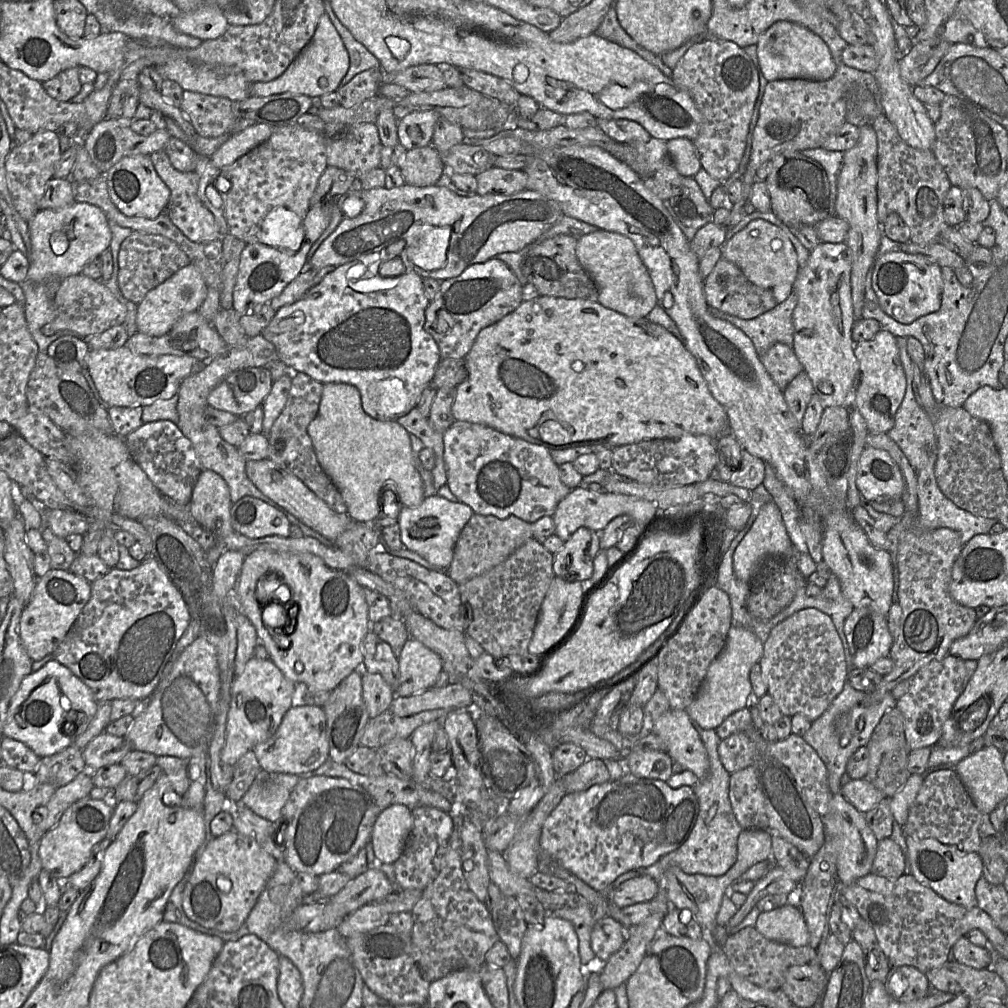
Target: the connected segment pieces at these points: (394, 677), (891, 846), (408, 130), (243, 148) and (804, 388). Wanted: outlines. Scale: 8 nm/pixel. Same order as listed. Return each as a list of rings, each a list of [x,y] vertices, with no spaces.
[[[369,631],[363,640],[362,650],[366,672],[380,674],[391,688],[396,686],[399,679],[399,662],[389,644]]]
[[[889,837],[878,841],[871,873],[887,879],[897,879],[904,874],[904,855]]]
[[[433,110],[410,112],[397,122],[399,144],[407,150],[430,145],[440,117],[440,114]]]
[[[254,124],[232,135],[210,158],[218,167],[231,165],[270,138],[274,127]]]
[[[803,371],[799,373],[782,391],[789,411],[795,422],[795,429],[801,431],[807,405],[815,393],[813,384]]]

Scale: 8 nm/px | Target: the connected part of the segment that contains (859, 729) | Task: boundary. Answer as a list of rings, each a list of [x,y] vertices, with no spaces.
[[[845,683],[841,693],[832,701],[829,708],[816,720],[802,738],[814,748],[827,768],[828,786],[832,794],[841,792],[840,779],[846,772],[851,755],[860,747],[867,746],[881,717],[896,700],[891,693],[876,704],[868,702],[868,693],[854,689]]]

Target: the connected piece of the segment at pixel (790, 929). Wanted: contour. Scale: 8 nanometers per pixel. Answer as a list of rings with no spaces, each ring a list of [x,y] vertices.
[[[792,891],[790,893],[791,893],[790,895],[793,895],[793,903],[788,902],[787,904],[781,907],[778,907],[774,910],[771,910],[768,912],[761,912],[757,918],[755,928],[760,934],[762,934],[765,938],[769,940],[784,943],[793,947],[801,947],[809,944],[810,935],[809,935],[805,918],[802,914],[801,909],[799,908],[799,891],[798,891],[797,898],[794,897],[794,894]]]

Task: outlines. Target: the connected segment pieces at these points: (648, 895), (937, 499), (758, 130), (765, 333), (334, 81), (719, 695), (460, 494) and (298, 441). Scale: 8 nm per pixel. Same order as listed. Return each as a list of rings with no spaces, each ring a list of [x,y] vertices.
[[[640,875],[621,883],[614,891],[613,902],[620,908],[653,900],[661,884],[650,875]]]
[[[927,462],[926,465],[916,471],[917,477],[917,494],[918,494],[918,512],[915,530],[934,530],[937,528],[950,528],[959,534],[962,545],[964,546],[972,537],[979,534],[990,533],[991,527],[997,522],[992,518],[979,517],[971,514],[956,506],[950,499],[948,499],[939,488],[935,477],[934,462]]]
[[[839,77],[824,81],[784,79],[768,81],[759,107],[759,116],[752,134],[751,155],[741,180],[752,187],[756,172],[765,162],[782,153],[793,153],[810,148],[821,148],[825,139],[846,121],[845,84]]]
[[[792,291],[786,300],[753,319],[741,319],[710,307],[709,311],[713,316],[726,320],[743,331],[754,344],[758,356],[762,356],[775,343],[793,348],[793,312],[797,302],[797,295]]]
[[[325,13],[318,22],[316,31],[296,59],[285,72],[269,82],[255,82],[251,84],[250,96],[266,97],[289,92],[297,95],[321,97],[324,94],[335,92],[345,77],[350,66],[348,51],[330,18]]]
[[[731,626],[725,646],[709,666],[705,678],[690,705],[685,709],[692,722],[704,729],[716,729],[728,716],[749,707],[752,699],[752,687],[749,673],[752,666],[759,663],[764,643],[752,631]]]
[[[454,421],[443,432],[443,442],[446,485],[474,513],[493,515],[499,519],[515,516],[532,524],[544,516],[553,516],[558,503],[571,491],[560,480],[559,468],[553,461],[550,450],[542,445],[504,434],[483,424],[466,421]]]
[[[294,372],[287,402],[267,435],[267,458],[295,475],[331,509],[337,513],[347,513],[347,506],[340,491],[319,464],[307,431],[308,425],[318,413],[322,391],[321,382],[305,373]]]

